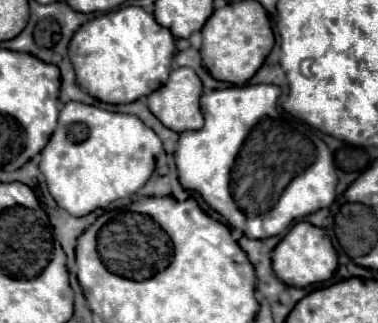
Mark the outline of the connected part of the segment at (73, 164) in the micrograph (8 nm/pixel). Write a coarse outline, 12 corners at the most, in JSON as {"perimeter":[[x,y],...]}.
{"perimeter":[[68,102],[40,172],[86,216],[142,188],[160,138]]}

